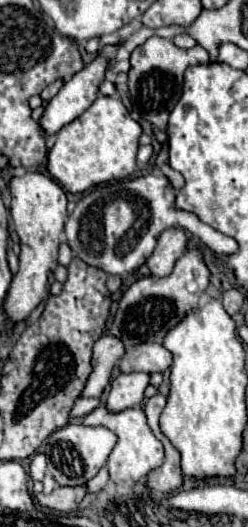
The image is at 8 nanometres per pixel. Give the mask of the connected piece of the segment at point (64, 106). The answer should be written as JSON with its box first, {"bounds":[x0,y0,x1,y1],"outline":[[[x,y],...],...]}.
{"bounds":[38,44,118,136],"outline":[[[108,44],[108,46],[104,46],[102,52],[98,54],[98,58],[96,58],[94,62],[90,62],[84,70],[80,70],[78,74],[74,74],[74,76],[64,84],[64,88],[46,104],[44,114],[42,114],[40,122],[38,122],[40,128],[42,128],[42,132],[44,132],[44,136],[58,134],[60,128],[64,128],[66,124],[70,124],[72,120],[76,120],[86,108],[90,108],[90,104],[92,104],[92,102],[96,100],[96,96],[98,96],[98,84],[102,82],[104,72],[106,72],[106,68],[110,66],[108,62],[110,62],[110,58],[116,54],[116,50],[118,50],[118,44]]]}

